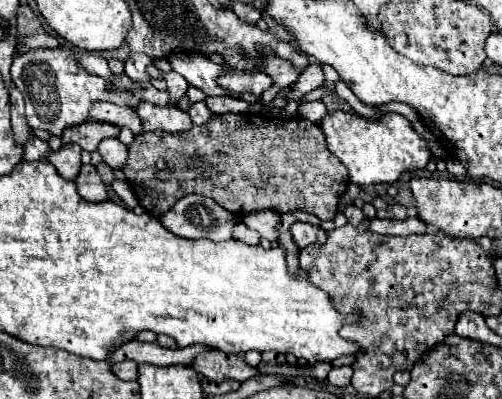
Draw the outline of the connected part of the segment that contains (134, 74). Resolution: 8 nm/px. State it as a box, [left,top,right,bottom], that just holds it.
[124,53,150,83]

